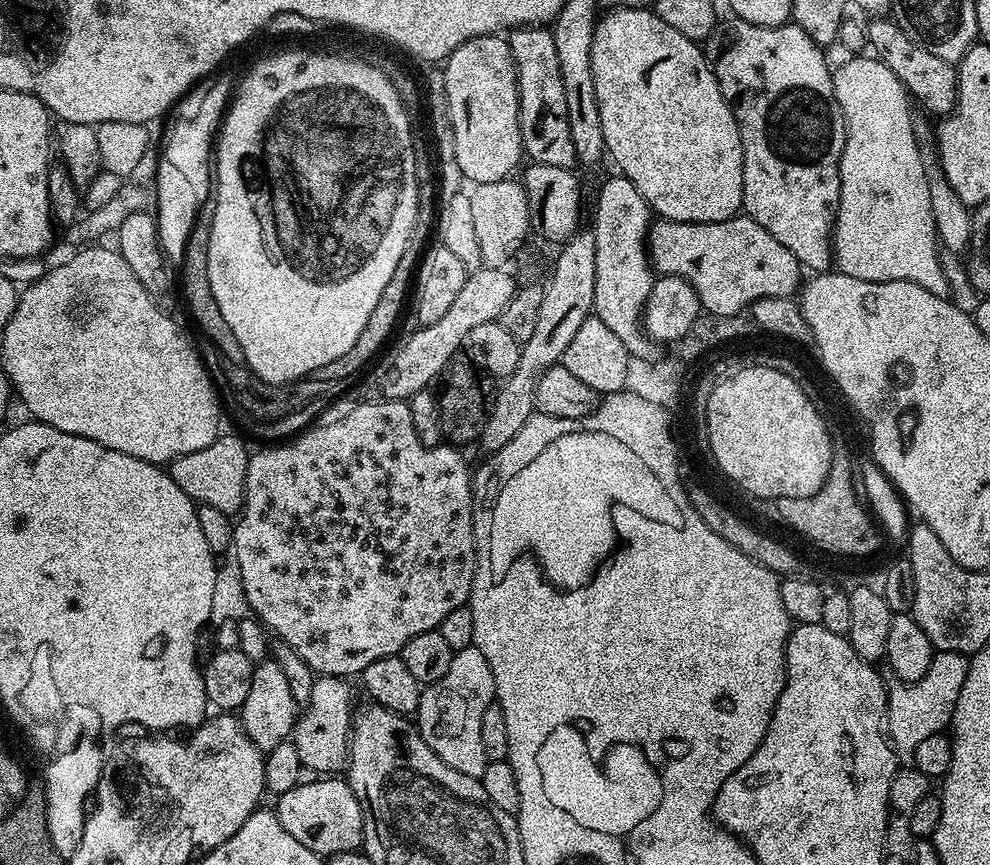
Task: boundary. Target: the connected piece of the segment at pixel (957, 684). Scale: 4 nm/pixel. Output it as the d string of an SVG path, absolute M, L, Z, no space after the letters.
M937 651L930 662L930 670L926 670L922 678L909 684L892 682L887 685L886 735L901 765L911 765L919 744L930 738L930 734L944 732L951 725L958 694L962 694L962 682L966 682L968 661L969 657L962 652Z

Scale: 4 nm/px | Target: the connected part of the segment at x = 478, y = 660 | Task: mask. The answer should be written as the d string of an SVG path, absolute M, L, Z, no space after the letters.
M473 646L453 652L450 670L421 691L420 705L414 713L415 727L426 746L430 746L446 766L454 766L454 770L478 778L489 762L486 750L482 750L482 713L495 698L494 674L490 662L482 658L482 650Z

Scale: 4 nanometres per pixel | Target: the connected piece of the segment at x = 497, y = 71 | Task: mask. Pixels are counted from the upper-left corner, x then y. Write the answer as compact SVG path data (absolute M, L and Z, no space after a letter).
M503 35L479 36L462 42L443 61L445 76L444 98L452 122L456 158L465 181L473 184L498 182L513 175L516 163L524 156L524 143L518 122L518 82L516 63L510 54L510 46Z

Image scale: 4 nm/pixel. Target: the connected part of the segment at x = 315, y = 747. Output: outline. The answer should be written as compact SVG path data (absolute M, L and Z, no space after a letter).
M316 676L314 686L310 690L310 702L303 705L296 717L290 737L294 750L298 750L298 758L305 769L312 774L336 774L347 765L350 759L350 737L354 727L354 707L352 708L352 688L343 676Z

